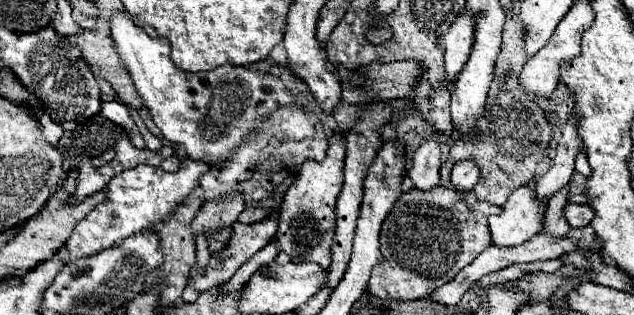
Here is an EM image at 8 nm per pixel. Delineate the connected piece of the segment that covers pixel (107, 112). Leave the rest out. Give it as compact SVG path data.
M102 102L102 108L104 108L104 116L106 116L108 120L112 120L114 124L120 124L120 126L128 132L130 140L134 142L134 146L146 148L144 138L142 138L138 126L134 124L134 120L130 118L130 114L128 114L128 110L126 110L124 104L118 104L118 102Z

